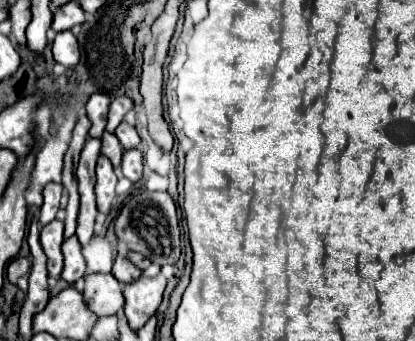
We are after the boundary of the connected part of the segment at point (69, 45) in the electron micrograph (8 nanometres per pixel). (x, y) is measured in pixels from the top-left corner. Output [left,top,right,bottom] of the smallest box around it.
[52,30,80,68]

